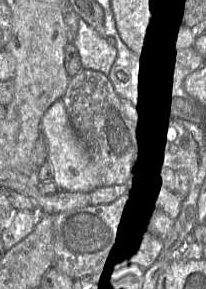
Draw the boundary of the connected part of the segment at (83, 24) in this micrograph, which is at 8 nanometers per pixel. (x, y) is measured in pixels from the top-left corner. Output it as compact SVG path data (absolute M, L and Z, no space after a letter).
M83 18L79 19L79 29L73 38L79 51L83 68L89 68L109 74L117 55L117 49L109 39L100 34Z

